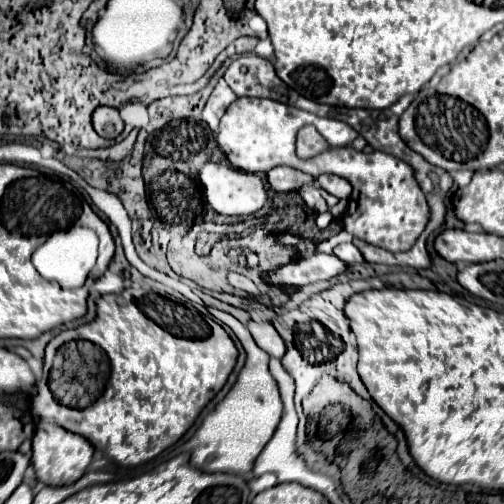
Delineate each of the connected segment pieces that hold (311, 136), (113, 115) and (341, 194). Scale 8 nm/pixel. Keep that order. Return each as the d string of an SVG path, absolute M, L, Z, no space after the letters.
M304 126L298 132L298 142L296 142L298 158L302 158L302 160L314 158L326 150L330 150L330 144L318 134L318 130L314 126Z
M98 106L92 114L92 126L94 126L96 134L100 134L102 138L118 138L124 128L124 122L116 108Z
M322 174L322 176L318 178L318 182L320 182L320 186L322 186L324 190L328 190L330 194L338 199L348 200L351 196L352 187L350 183L338 175Z

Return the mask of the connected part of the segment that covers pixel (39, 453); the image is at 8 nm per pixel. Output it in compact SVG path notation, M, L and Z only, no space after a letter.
M48 422L36 424L34 438L32 438L32 466L40 482L48 486L66 486L76 482L78 476L82 476L88 464L92 462L92 454L94 454L94 448L86 438L66 432L56 424L48 424Z

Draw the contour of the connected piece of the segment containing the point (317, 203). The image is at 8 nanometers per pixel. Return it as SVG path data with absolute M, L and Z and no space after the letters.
M304 184L298 194L302 196L302 200L306 202L308 208L316 210L316 212L332 212L332 208L326 204L326 200L320 196L320 190L314 188L312 184Z

